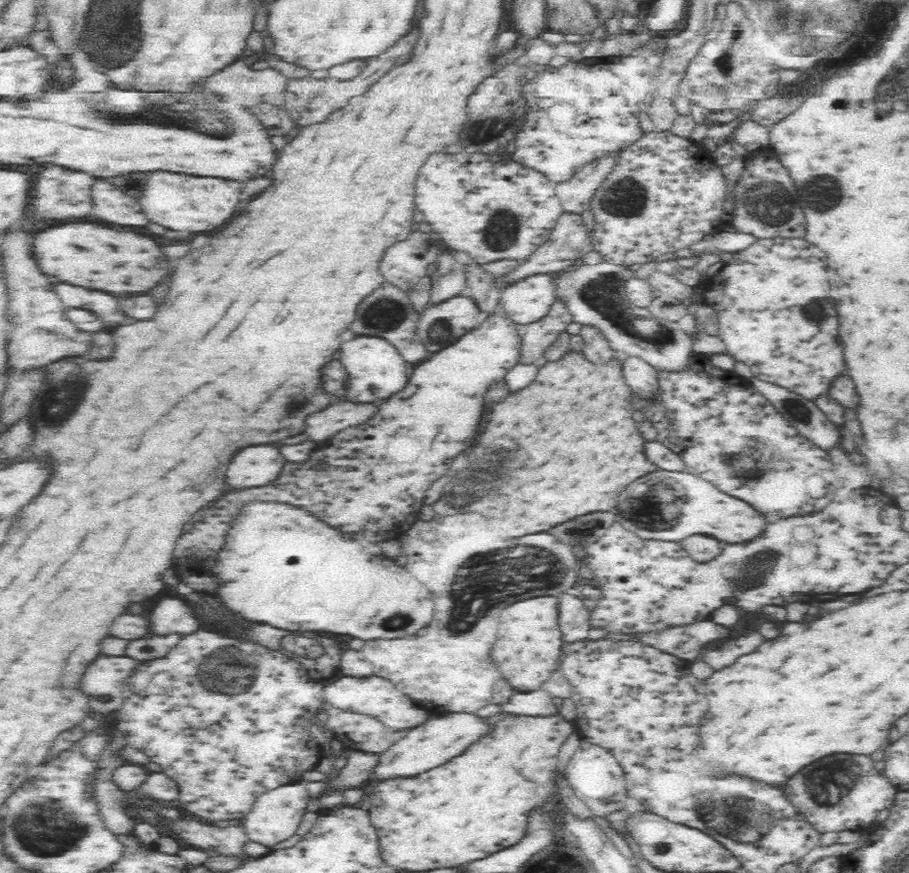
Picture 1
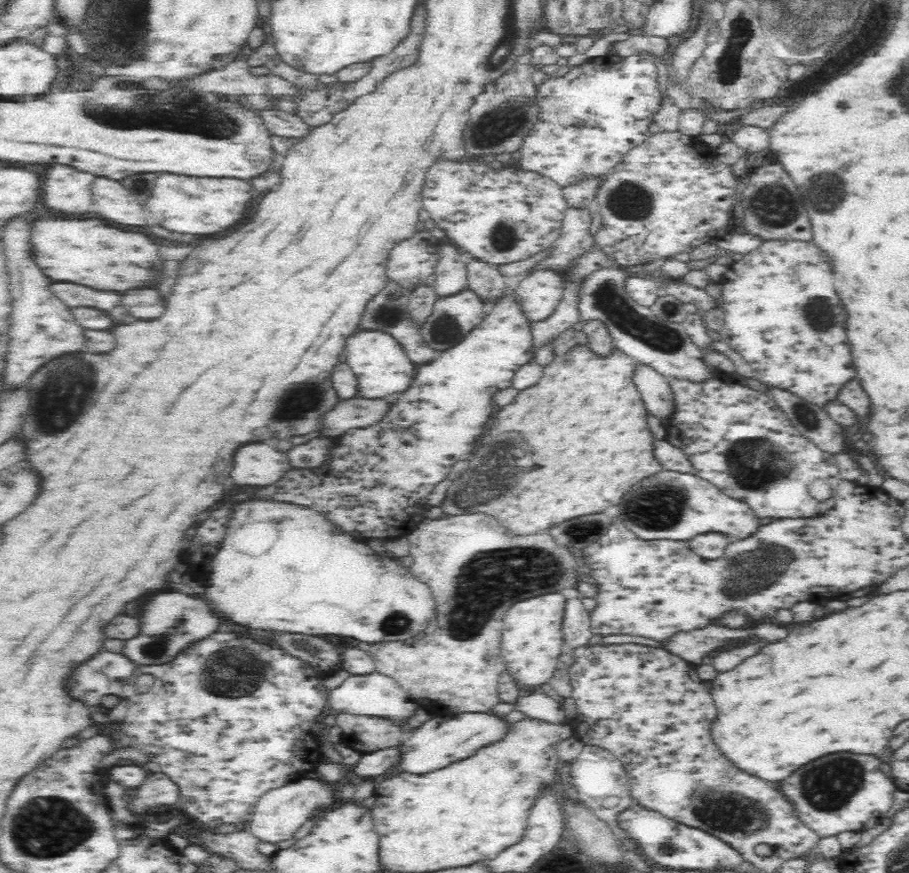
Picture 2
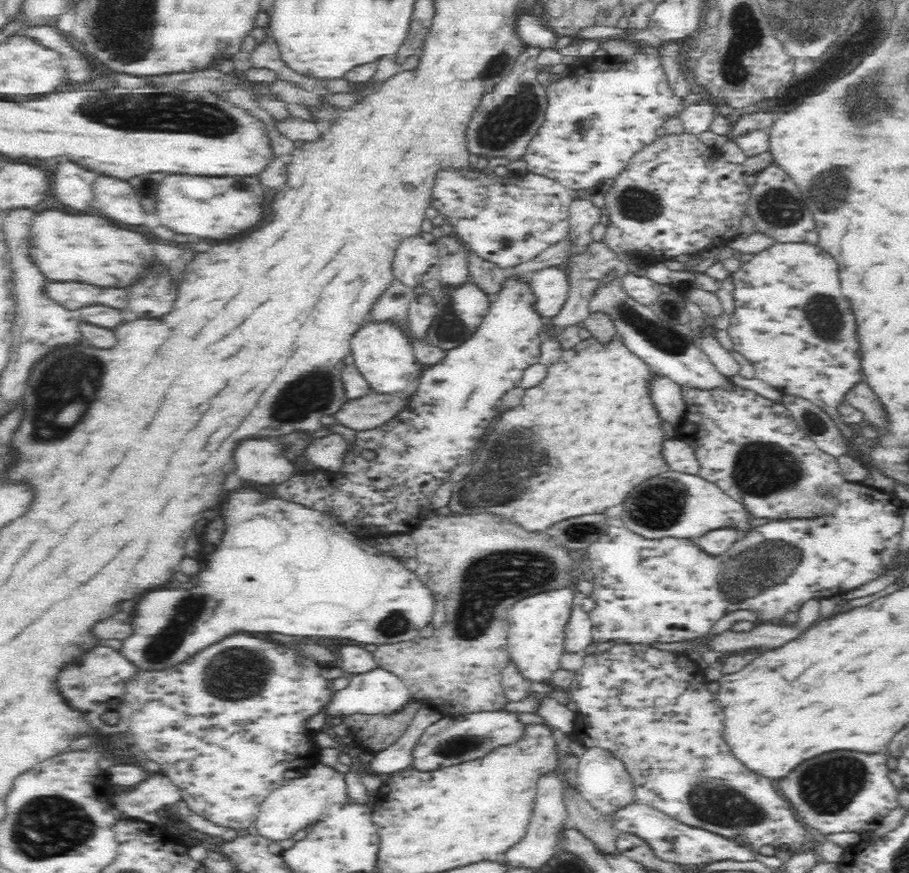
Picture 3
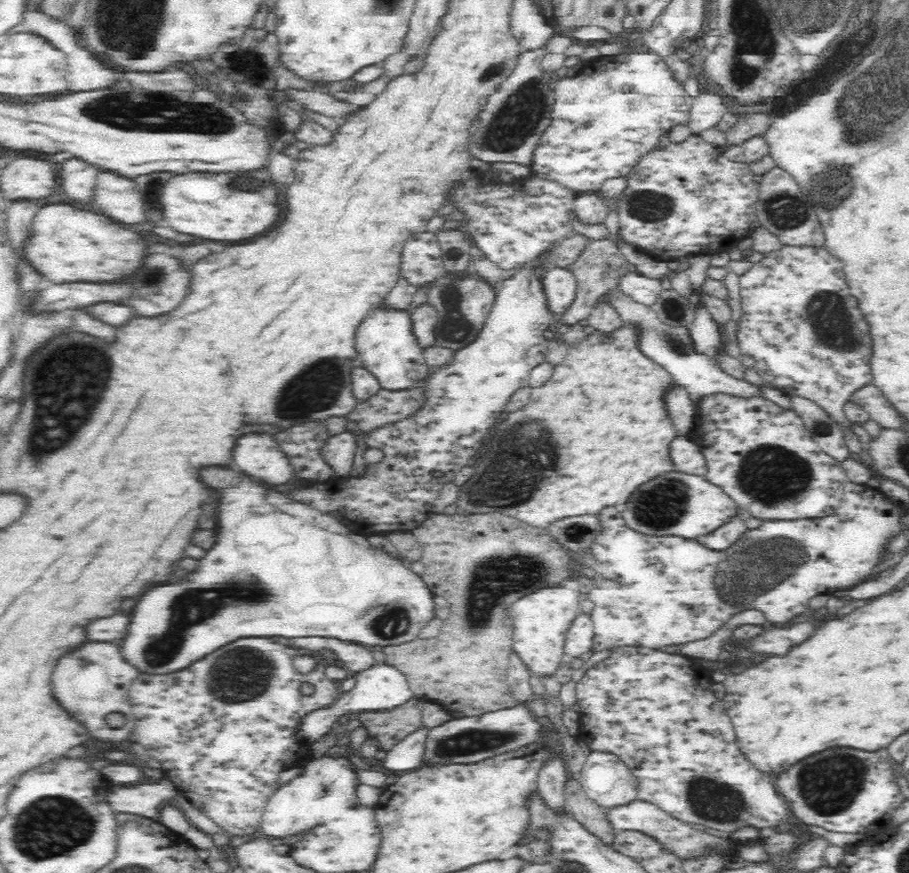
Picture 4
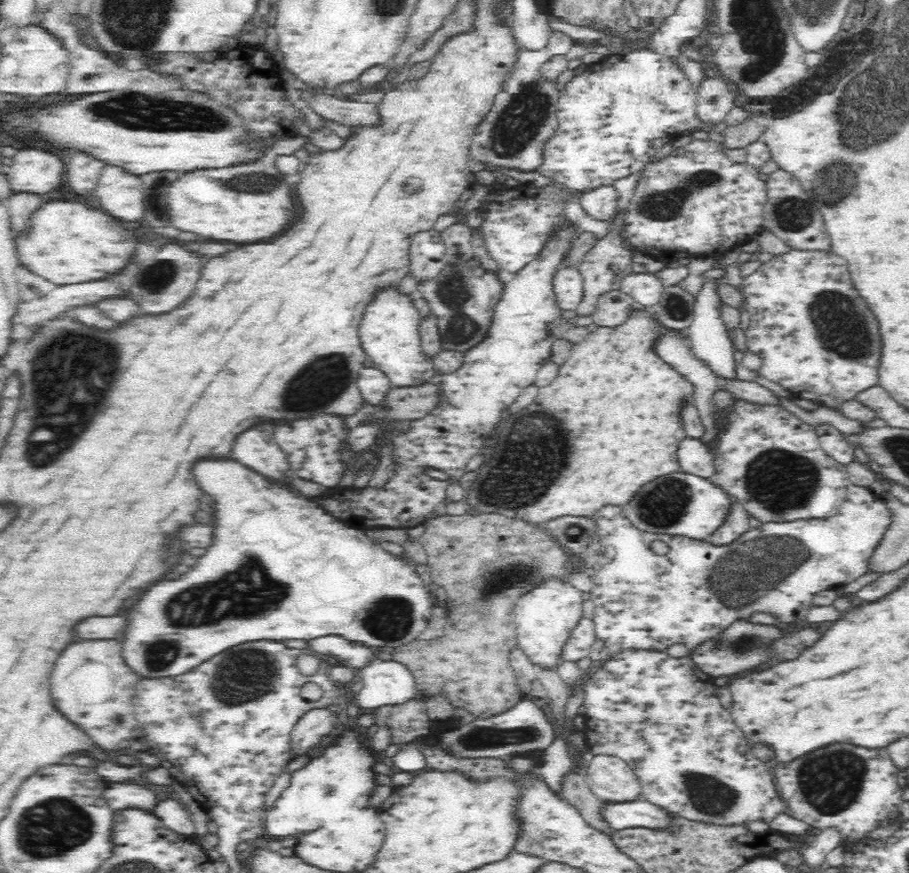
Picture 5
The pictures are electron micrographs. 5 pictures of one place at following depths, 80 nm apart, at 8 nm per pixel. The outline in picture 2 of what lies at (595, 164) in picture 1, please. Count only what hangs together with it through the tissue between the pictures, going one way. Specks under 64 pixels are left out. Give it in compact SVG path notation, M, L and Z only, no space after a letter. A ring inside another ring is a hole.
M586 175L586 178L580 178L570 186L561 187L568 208L590 211L605 178L602 175Z

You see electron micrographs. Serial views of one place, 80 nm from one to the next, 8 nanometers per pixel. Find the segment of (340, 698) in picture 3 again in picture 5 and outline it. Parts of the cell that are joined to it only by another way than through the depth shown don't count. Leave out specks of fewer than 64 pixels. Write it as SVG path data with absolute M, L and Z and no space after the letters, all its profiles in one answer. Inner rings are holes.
M376 656L368 666L356 670L356 678L362 688L352 696L351 704L365 712L381 706L401 705L416 696L410 671L390 658L382 660Z

